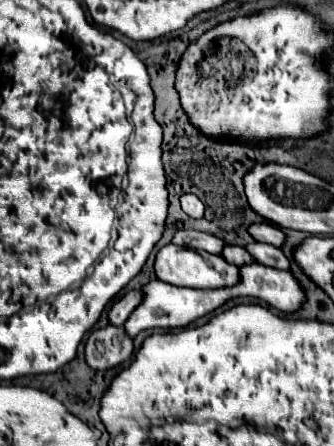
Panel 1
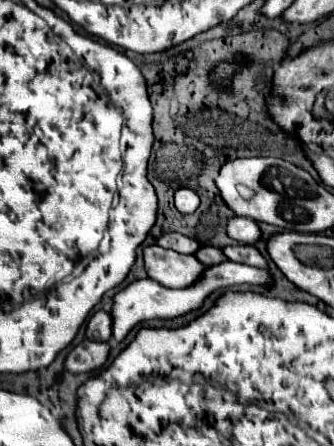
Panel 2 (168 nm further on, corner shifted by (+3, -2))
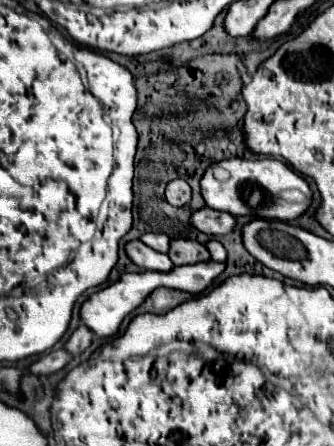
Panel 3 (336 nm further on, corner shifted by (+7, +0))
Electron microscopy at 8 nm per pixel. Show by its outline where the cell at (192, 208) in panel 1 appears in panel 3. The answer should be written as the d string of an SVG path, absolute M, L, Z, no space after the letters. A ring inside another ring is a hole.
M182 178L170 180L170 182L166 184L164 196L166 196L166 200L168 200L172 206L176 206L176 208L186 206L186 204L190 202L190 186L188 186L186 180L182 180Z

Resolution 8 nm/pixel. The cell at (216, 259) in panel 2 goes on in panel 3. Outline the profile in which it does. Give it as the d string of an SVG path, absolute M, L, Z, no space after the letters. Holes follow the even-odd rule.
M190 238L170 240L168 256L170 256L172 264L176 264L176 266L180 266L180 264L192 264L192 262L202 262L202 260L210 258L208 250L200 242L190 240Z

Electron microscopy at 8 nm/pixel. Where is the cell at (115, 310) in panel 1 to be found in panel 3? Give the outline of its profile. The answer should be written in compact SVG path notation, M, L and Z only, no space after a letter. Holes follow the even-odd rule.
M78 326L74 330L74 334L70 336L70 340L66 342L64 350L68 350L72 356L78 356L78 354L82 354L90 346L90 342L92 342L92 332L82 328L82 326Z

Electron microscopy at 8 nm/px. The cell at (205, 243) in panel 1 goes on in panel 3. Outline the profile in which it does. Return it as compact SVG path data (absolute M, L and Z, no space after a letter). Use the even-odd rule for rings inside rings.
M142 234L140 236L140 240L146 244L146 246L150 246L152 250L156 250L156 252L168 252L168 248L170 248L170 238L166 236L166 234Z

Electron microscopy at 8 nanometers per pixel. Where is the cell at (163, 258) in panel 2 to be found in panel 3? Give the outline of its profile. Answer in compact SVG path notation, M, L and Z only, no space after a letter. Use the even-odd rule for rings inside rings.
M130 240L124 250L126 250L126 256L136 266L140 266L144 270L168 270L168 268L172 268L168 254L160 254L160 252L148 248L146 244L142 244L140 240Z

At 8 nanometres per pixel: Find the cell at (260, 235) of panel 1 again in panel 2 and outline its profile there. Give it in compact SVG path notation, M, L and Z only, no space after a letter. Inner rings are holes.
M236 216L232 222L228 222L228 236L242 244L256 244L262 238L262 230L254 220Z

